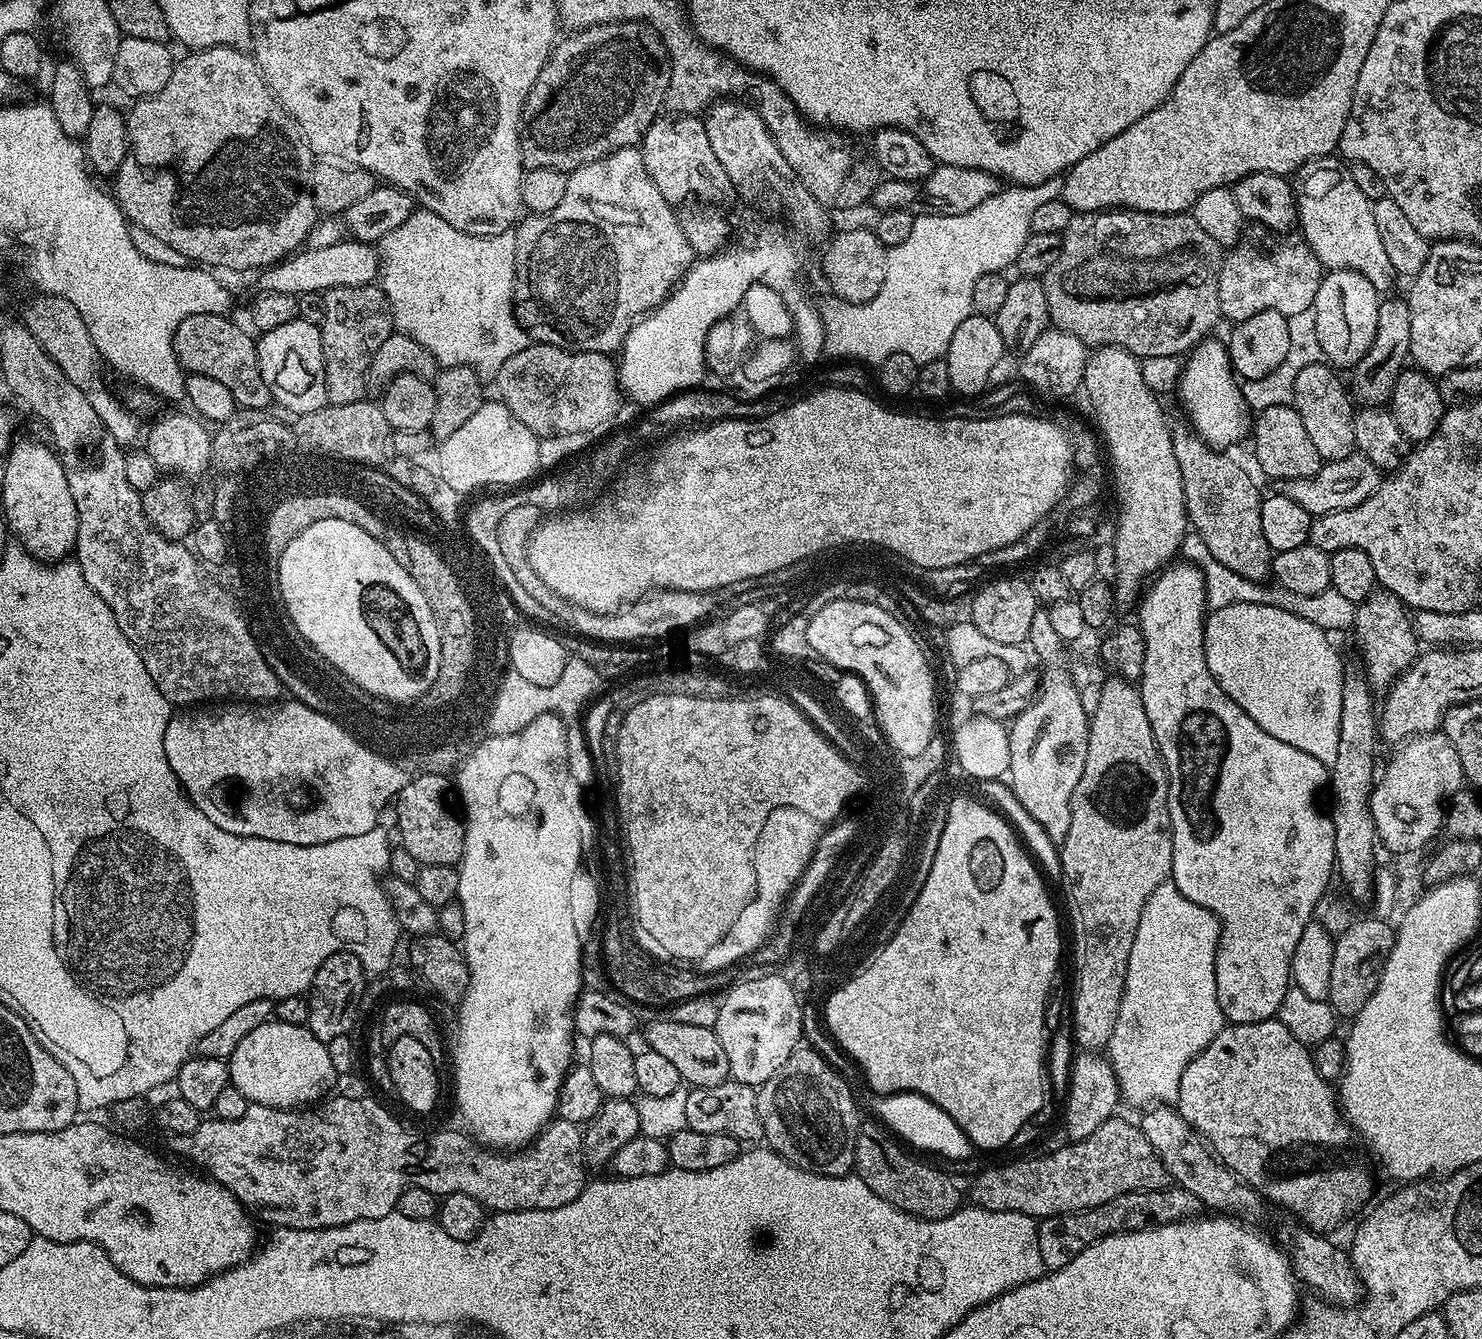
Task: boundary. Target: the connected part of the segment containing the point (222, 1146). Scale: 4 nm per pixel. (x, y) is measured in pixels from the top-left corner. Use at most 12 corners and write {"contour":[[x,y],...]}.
{"contour":[[374,1098],[249,1104],[173,1150],[276,1228],[382,1218],[408,1188],[493,1213],[590,1180],[584,1128],[519,1150]]}

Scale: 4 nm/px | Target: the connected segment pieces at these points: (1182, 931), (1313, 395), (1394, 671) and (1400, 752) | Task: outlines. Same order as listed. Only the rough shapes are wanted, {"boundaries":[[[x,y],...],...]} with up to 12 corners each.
{"boundaries":[[[1146,898],[1106,1052],[1125,1101],[1175,1105],[1226,1026],[1220,921]],[[1305,366],[1296,412],[1321,461],[1357,451],[1354,405],[1337,369]],[[1373,593],[1352,632],[1376,690],[1391,687],[1420,652],[1407,607]],[[1443,731],[1413,736],[1368,798],[1379,843],[1416,852],[1465,787]]]}

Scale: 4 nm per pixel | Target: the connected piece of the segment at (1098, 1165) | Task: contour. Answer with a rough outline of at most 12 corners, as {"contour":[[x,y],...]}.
{"contour":[[1102,1122],[1053,1156],[978,1173],[971,1203],[1033,1218],[1161,1191],[1142,1129]]}

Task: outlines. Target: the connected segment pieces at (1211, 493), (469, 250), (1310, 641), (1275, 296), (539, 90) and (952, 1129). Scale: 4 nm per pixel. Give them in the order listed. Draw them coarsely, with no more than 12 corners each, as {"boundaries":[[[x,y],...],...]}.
{"boundaries":[[[1191,423],[1171,425],[1191,527],[1242,578],[1267,581],[1262,492]],[[415,210],[378,241],[395,331],[495,377],[530,342],[516,233]],[[1270,605],[1211,610],[1210,674],[1266,734],[1338,758],[1329,633]],[[1245,227],[1218,306],[1239,322],[1312,306],[1326,269],[1299,235]],[[639,20],[573,31],[520,115],[525,169],[639,145],[672,68]],[[916,1093],[873,1099],[879,1121],[909,1147],[950,1160],[974,1154],[967,1134]]]}

